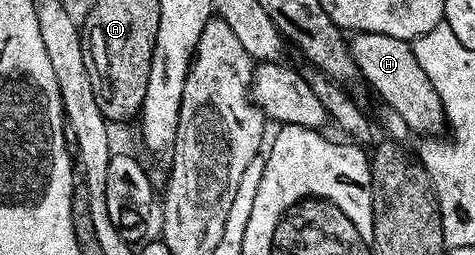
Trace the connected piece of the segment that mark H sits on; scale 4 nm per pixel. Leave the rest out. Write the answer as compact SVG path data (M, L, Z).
M356 32L351 35L350 45L354 64L360 69L360 78L372 85L373 92L384 101L387 109L398 112L398 116L406 120L413 135L440 136L445 133L444 105L442 100L438 100L438 92L434 92L434 84L430 84L430 76L422 72L409 39L378 32Z

